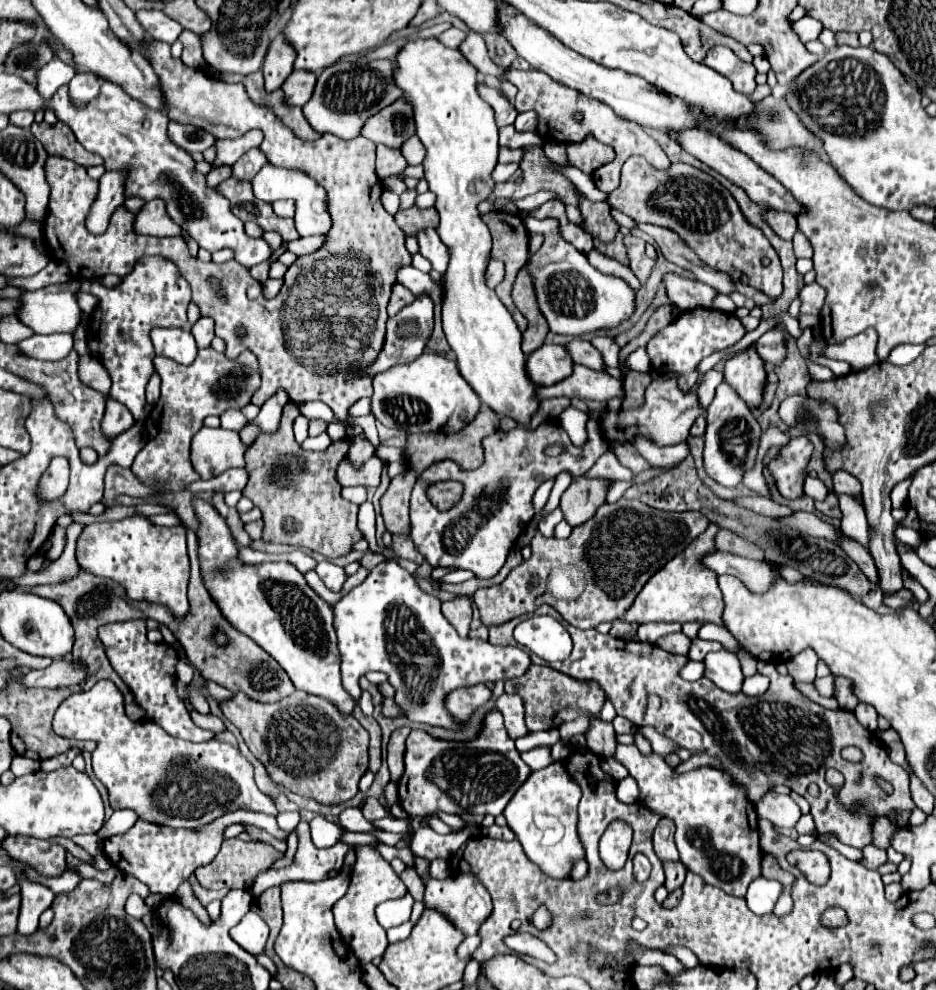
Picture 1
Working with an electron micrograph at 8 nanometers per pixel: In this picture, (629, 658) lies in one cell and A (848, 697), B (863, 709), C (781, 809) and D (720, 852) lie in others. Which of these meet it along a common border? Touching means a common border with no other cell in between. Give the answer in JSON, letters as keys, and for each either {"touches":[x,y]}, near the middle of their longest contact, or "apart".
{"A":{"touches":[845,709]},"B":{"touches":[862,724]},"C":{"touches":[762,797]},"D":{"touches":[738,785]}}

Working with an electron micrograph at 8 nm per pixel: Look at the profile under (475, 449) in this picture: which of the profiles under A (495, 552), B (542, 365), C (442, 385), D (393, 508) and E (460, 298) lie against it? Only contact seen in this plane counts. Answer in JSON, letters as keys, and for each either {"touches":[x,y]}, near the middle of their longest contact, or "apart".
{"A":{"touches":[458,463]},"B":"apart","C":{"touches":[447,431]},"D":{"touches":[413,472]},"E":{"touches":[491,410]}}

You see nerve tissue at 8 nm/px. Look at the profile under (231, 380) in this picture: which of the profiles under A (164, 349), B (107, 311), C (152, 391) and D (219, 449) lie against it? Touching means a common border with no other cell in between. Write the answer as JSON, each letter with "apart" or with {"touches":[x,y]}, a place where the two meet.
{"A":{"touches":[179,362]},"B":{"touches":[153,362]},"C":{"touches":[160,386]},"D":{"touches":[190,455]}}

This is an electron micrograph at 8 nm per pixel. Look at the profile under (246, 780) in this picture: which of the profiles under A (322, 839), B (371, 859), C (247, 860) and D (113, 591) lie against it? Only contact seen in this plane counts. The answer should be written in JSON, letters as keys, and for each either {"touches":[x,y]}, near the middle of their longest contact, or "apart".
{"A":"apart","B":"apart","C":"apart","D":{"touches":[123,699]}}

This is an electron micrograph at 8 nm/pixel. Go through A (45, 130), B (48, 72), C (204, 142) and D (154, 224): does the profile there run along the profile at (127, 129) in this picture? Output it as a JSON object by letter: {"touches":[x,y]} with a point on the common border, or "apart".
{"A":{"touches":[80,142]},"B":{"touches":[55,93]},"C":{"touches":[174,142]},"D":{"touches":[167,211]}}

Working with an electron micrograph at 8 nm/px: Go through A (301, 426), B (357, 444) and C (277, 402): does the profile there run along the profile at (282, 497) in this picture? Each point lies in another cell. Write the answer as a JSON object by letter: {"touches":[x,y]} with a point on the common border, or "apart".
{"A":{"touches":[292,430]},"B":{"touches":[348,446]},"C":{"touches":[279,423]}}

